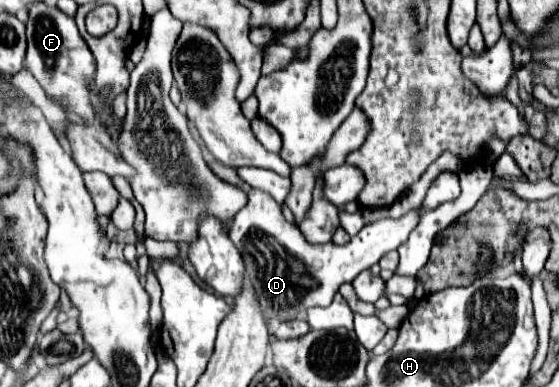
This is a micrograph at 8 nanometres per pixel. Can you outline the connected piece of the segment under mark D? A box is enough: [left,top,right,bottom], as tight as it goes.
[229,172,459,322]

